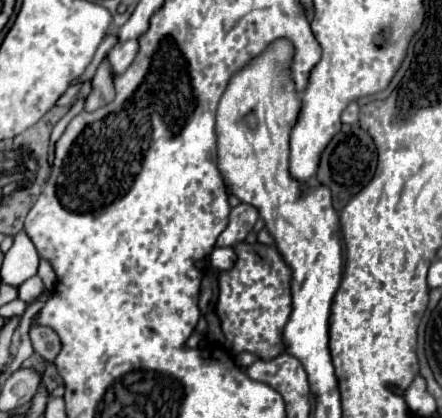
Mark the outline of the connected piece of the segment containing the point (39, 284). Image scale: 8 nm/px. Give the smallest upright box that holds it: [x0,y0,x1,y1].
[19,275,43,303]

